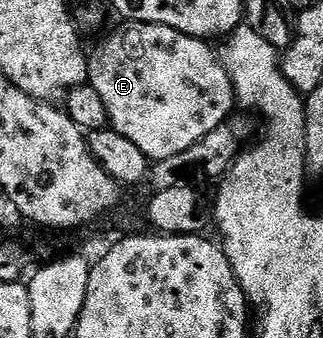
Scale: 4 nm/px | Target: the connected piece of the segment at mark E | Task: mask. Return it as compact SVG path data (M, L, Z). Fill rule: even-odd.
M129 21L120 23L96 50L91 50L87 84L98 91L105 104L108 125L116 129L118 135L130 139L138 151L147 155L149 162L170 159L170 155L182 155L182 151L194 147L198 139L206 139L214 127L233 116L237 102L232 80L220 61L219 52L208 45L211 44L205 38L174 31L174 27Z

